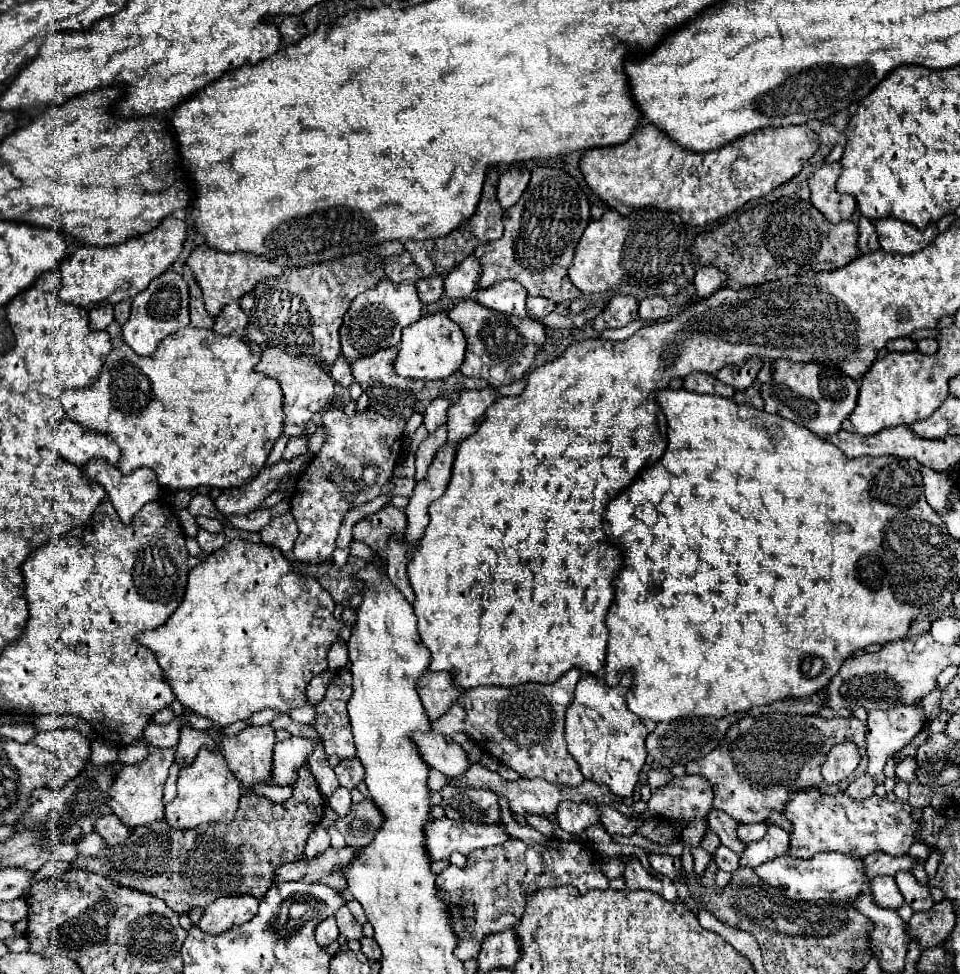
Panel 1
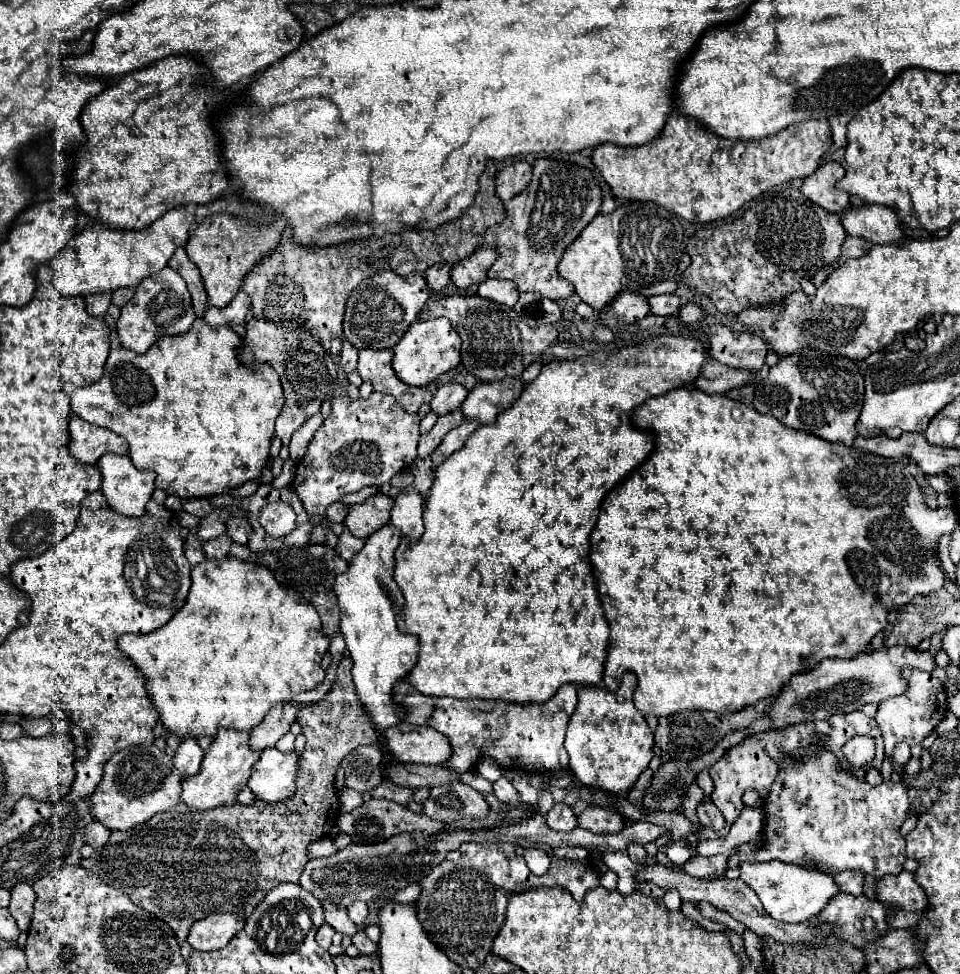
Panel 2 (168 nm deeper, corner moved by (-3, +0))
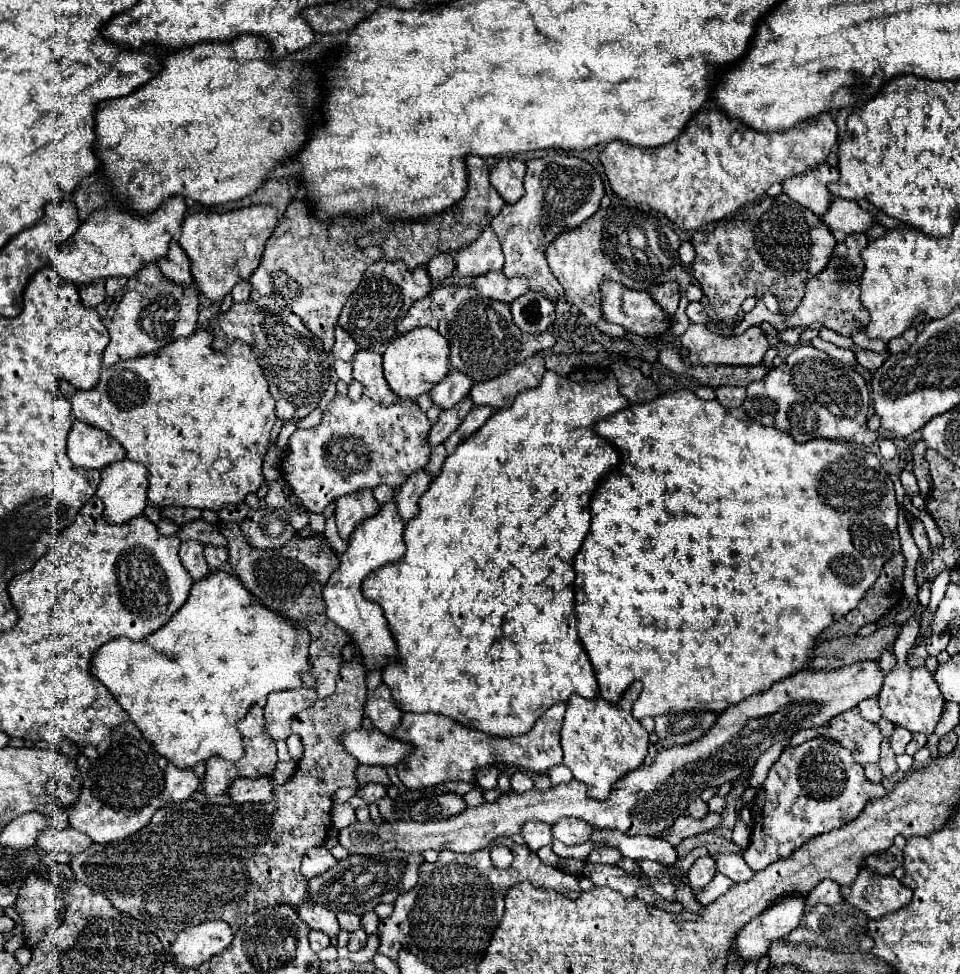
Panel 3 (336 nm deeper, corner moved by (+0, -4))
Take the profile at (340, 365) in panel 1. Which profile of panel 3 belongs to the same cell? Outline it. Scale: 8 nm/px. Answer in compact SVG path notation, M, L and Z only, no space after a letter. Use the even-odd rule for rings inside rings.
M336 325L336 343L332 347L334 357L344 359L344 361L352 361L356 349L358 349L358 345L354 343L354 339L340 325Z

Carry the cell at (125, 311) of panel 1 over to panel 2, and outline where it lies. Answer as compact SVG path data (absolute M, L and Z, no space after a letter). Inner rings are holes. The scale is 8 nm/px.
M127 287L127 289L123 289L123 291L115 291L115 293L113 293L111 303L113 303L115 307L123 309L123 307L127 305L127 301L133 297L133 293L135 293L135 289L131 289L131 287Z

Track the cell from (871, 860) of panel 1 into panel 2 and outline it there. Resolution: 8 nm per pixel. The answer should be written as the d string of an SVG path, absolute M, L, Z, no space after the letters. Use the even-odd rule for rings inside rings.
M863 871L833 873L833 879L835 879L835 883L839 883L839 889L843 893L851 893L851 895L863 893L863 881L865 881L865 873Z

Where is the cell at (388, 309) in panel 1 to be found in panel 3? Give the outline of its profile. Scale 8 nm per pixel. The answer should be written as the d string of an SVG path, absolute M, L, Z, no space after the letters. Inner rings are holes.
M376 261L372 263L358 289L350 295L338 319L340 327L348 331L360 349L382 351L394 337L398 321L408 313L414 301L422 299L432 291L432 279L426 267L416 267L410 271L402 261Z

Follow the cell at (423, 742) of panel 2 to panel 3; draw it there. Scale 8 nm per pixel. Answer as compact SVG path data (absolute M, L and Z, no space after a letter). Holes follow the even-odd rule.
M354 729L346 731L340 737L340 743L346 753L350 753L358 763L364 765L396 765L404 755L408 755L408 747L404 743L396 743L396 739L388 739L382 731L372 729Z

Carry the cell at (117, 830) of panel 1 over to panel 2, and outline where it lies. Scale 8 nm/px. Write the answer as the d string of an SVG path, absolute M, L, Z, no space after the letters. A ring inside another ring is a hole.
M93 821L93 823L87 825L87 835L85 835L85 843L87 843L87 845L103 847L109 837L111 837L111 831L109 831L103 823Z

